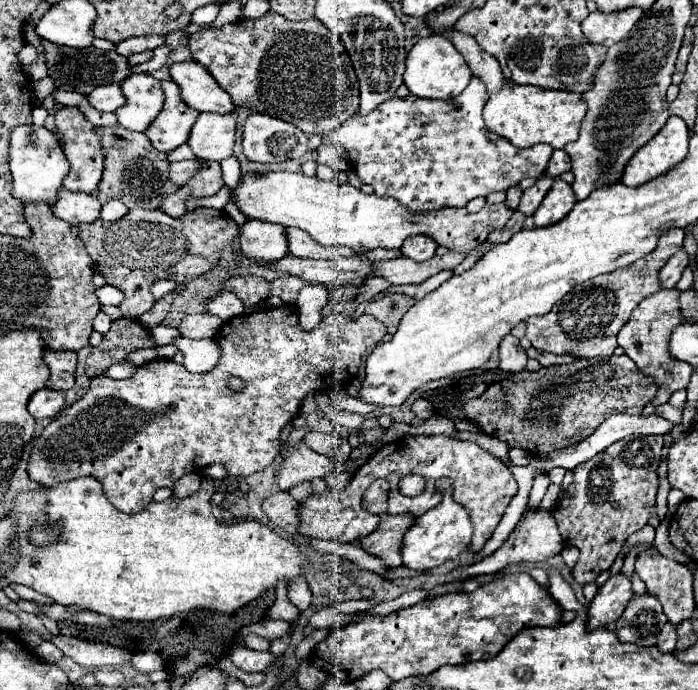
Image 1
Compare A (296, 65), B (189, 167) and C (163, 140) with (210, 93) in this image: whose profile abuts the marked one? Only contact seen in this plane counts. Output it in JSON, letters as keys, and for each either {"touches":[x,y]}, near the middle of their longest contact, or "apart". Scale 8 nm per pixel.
{"A":{"touches":[215,80]},"B":"apart","C":{"touches":[182,98]}}

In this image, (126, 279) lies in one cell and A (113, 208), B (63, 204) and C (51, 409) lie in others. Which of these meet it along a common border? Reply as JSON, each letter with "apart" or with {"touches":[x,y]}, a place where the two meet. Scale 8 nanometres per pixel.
{"A":{"touches":[114,220]},"B":{"touches":[89,222]},"C":"apart"}

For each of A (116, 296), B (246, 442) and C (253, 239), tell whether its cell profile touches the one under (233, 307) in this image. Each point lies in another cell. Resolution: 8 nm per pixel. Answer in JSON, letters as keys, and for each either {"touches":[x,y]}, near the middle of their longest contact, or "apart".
{"A":"apart","B":{"touches":[234,316]},"C":"apart"}

